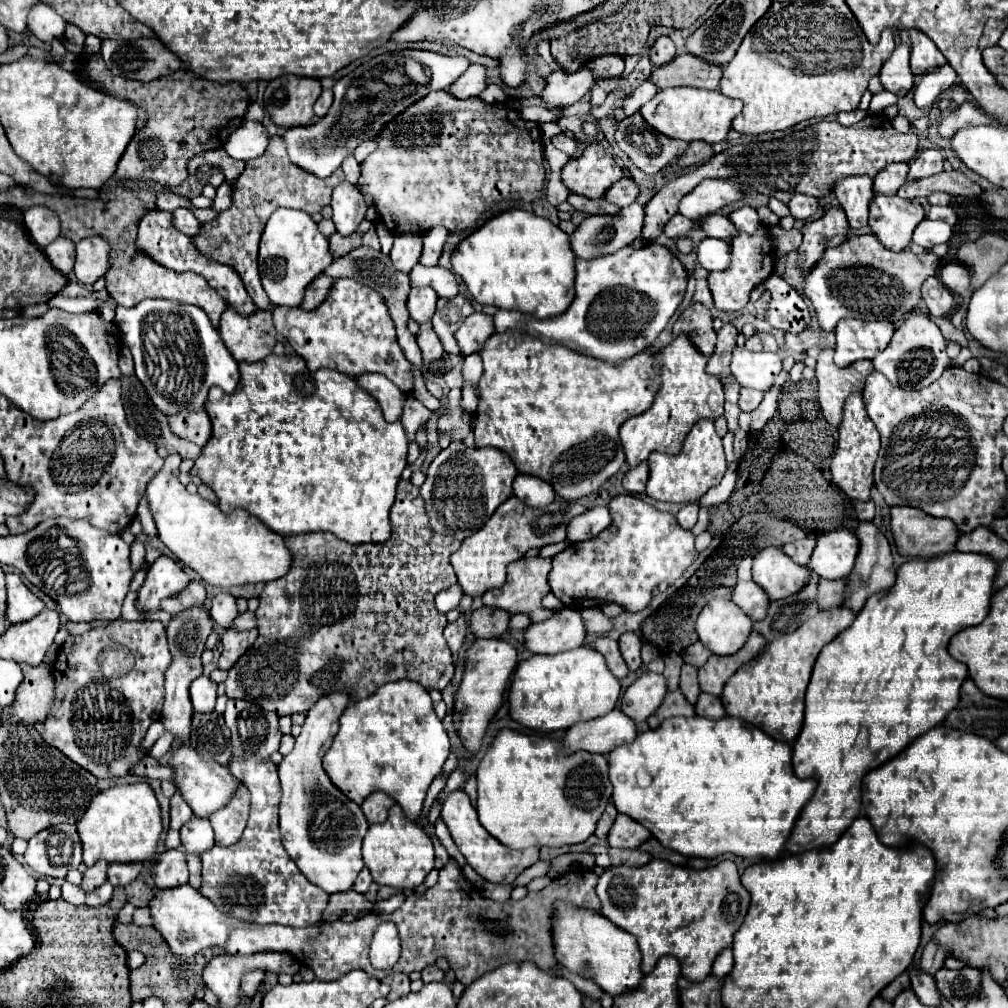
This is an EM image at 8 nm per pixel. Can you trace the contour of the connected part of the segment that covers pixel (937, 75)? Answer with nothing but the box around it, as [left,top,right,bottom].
[913,64,957,108]

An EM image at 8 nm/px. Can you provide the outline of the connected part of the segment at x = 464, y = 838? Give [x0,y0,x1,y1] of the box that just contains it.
[441,788,539,884]

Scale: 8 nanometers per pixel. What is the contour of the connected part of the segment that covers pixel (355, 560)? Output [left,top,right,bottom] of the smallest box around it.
[225,480,461,716]

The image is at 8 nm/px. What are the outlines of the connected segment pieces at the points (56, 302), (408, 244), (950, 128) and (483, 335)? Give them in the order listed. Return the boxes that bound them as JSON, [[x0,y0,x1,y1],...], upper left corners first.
[[47,296,101,312],[391,234,423,272],[939,102,995,138],[455,312,495,354]]

